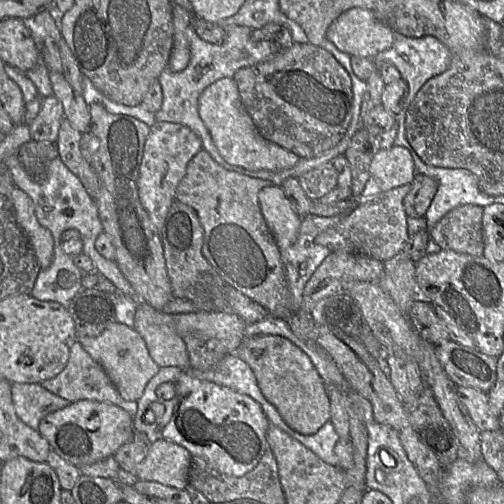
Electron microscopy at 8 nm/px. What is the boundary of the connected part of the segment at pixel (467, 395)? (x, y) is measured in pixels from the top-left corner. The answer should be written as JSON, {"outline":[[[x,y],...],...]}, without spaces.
{"outline":[[[459,386],[458,394],[461,404],[480,431],[502,429],[499,415],[490,410],[488,392]]]}

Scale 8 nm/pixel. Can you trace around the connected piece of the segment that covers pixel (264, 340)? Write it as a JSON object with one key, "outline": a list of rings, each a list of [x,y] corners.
{"outline":[[[263,335],[246,338],[234,353],[252,369],[259,389],[285,423],[301,434],[315,434],[330,421],[330,401],[310,357],[289,339]]]}

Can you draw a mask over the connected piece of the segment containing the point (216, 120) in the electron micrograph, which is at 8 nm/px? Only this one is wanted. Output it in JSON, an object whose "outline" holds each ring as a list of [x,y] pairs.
{"outline":[[[233,78],[220,79],[203,90],[199,96],[198,110],[217,151],[228,164],[251,171],[277,172],[294,166],[300,159],[293,152],[265,139],[259,133],[241,101]]]}

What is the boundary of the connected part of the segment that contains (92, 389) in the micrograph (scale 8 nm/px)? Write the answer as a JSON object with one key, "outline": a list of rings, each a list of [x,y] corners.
{"outline":[[[79,342],[74,343],[65,368],[55,377],[40,383],[46,390],[71,402],[79,400],[96,400],[111,403],[129,412],[132,416],[137,411],[137,401],[126,401],[111,381],[105,369],[96,362]]]}

